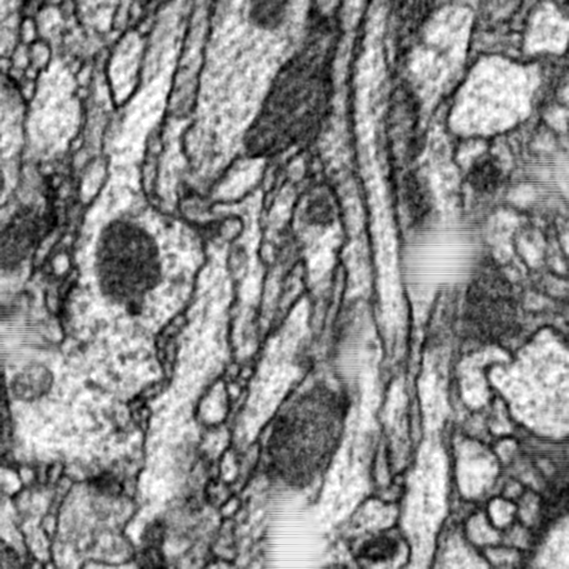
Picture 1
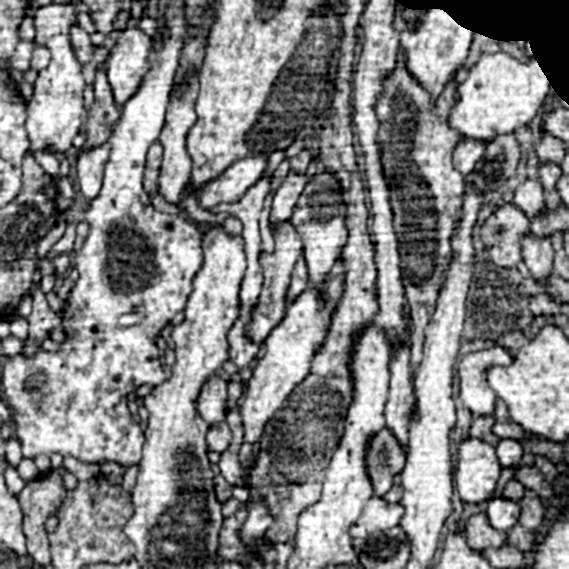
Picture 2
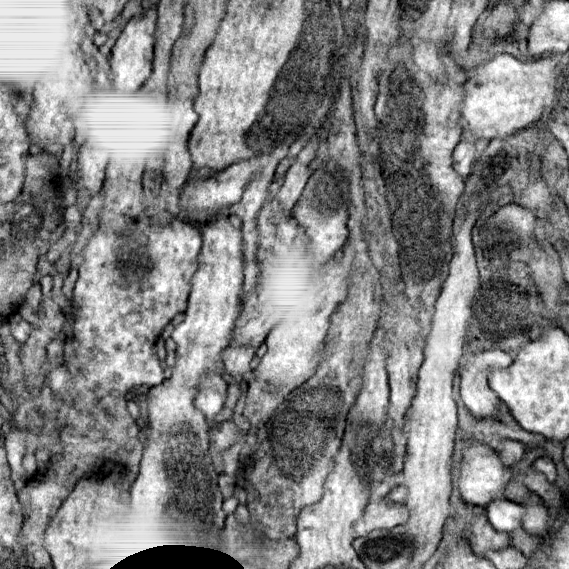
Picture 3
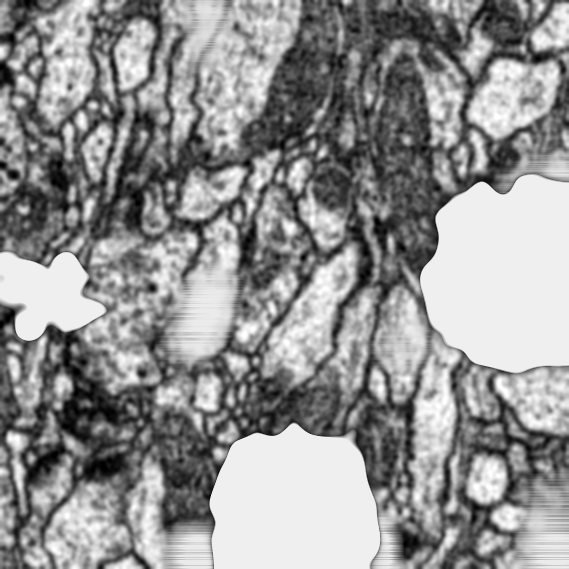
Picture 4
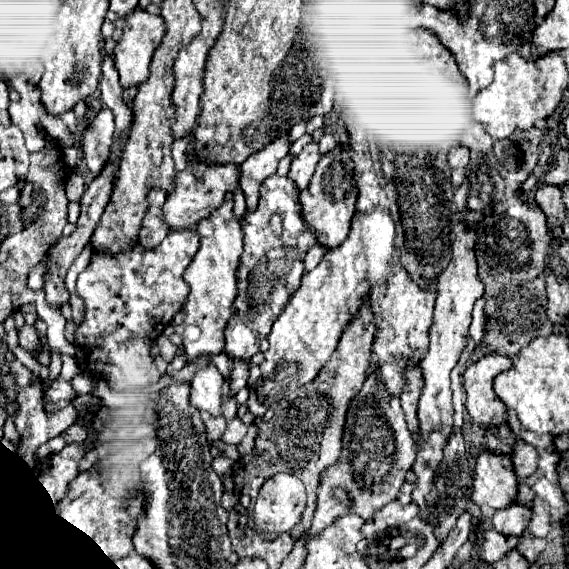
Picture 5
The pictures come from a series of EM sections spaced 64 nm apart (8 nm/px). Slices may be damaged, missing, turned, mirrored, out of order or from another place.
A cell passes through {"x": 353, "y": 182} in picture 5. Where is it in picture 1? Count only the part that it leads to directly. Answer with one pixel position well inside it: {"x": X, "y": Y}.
{"x": 317, "y": 227}

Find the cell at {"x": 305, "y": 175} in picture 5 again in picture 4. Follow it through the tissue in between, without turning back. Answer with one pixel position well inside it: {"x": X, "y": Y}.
{"x": 298, "y": 172}

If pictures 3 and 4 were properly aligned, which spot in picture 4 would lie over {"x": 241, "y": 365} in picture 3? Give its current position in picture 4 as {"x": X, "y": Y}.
{"x": 241, "y": 365}

